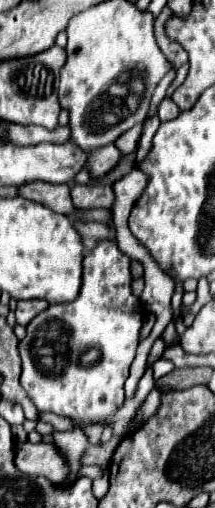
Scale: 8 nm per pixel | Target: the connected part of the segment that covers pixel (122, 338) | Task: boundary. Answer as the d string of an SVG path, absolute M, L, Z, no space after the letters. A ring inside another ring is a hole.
M100 239L92 251L86 251L82 265L82 287L76 301L54 303L46 311L38 313L28 323L26 337L18 343L22 359L20 383L26 389L32 403L36 405L36 409L52 411L56 415L74 419L78 421L78 427L86 427L94 421L104 421L124 405L124 381L136 355L142 311L138 297L132 295L130 257L118 249L116 241Z

